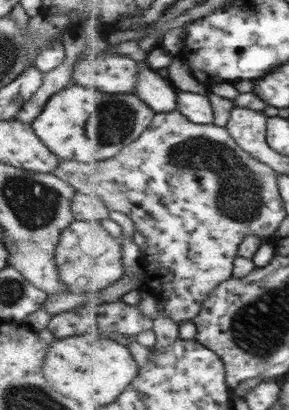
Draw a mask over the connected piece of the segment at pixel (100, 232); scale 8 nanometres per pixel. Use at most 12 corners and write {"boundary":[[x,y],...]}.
{"boundary":[[101,221],[65,227],[55,248],[71,293],[127,273],[122,239]]}

